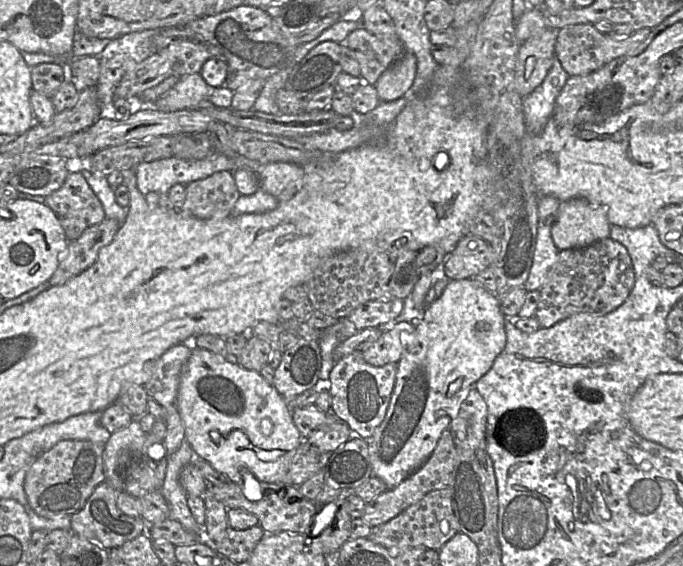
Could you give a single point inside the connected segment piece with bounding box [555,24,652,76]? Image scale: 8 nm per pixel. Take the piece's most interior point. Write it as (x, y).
(581, 49)

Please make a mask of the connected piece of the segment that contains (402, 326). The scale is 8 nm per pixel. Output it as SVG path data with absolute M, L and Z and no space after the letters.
M399 322L380 328L384 331L382 336L362 351L363 359L378 367L398 363L403 352L401 335L404 332L414 333L416 326L409 322Z

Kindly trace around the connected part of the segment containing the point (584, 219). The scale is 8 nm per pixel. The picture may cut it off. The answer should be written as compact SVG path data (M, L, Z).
M574 198L560 203L551 236L561 251L586 247L610 237L610 229L604 206Z

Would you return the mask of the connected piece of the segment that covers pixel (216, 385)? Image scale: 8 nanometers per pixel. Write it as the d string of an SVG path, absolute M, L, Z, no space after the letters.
M194 348L181 374L177 407L185 438L196 458L207 461L237 484L242 480L242 469L251 472L261 482L285 483L285 475L303 437L293 421L289 402L259 372L242 367L237 358L229 361L209 350Z

